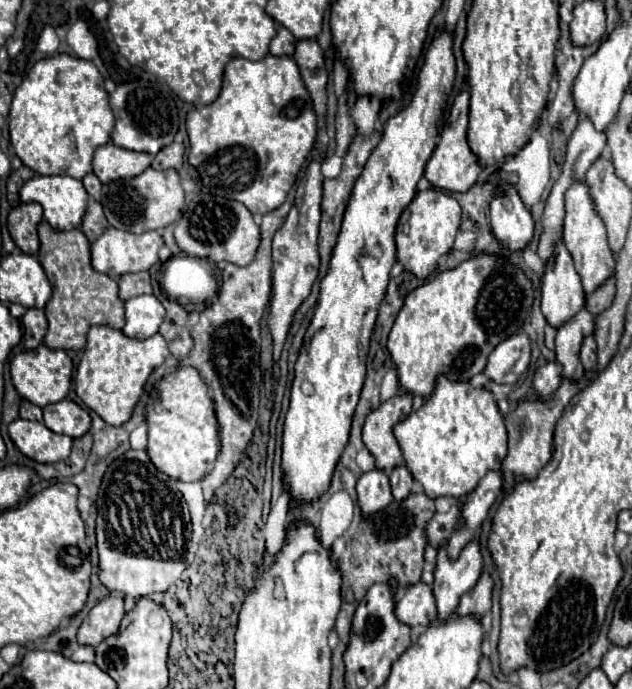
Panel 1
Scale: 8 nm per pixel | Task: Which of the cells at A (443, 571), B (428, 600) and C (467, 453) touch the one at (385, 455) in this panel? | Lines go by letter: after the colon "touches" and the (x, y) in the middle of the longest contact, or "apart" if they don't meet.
A: apart
B: apart
C: touches (396, 438)

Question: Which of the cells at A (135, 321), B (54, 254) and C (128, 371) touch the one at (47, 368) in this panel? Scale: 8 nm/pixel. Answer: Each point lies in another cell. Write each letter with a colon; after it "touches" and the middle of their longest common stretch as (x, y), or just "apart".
A: apart
B: touches (54, 348)
C: touches (73, 373)

